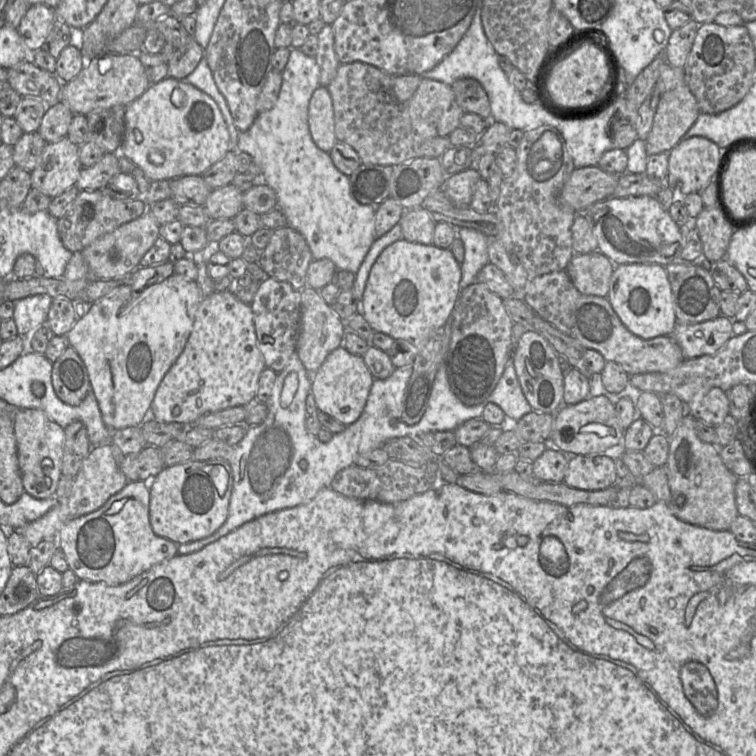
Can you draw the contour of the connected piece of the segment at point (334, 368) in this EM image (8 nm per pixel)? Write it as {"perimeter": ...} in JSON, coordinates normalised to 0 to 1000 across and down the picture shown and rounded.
{"perimeter":[[[447,459],[411,496],[410,521],[423,545],[437,549],[456,563],[462,563],[478,550],[487,532],[493,507],[495,501],[481,474],[463,466],[456,459]]]}

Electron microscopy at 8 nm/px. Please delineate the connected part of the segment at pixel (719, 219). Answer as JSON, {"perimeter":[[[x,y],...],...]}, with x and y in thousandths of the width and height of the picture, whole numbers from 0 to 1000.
{"perimeter":[[[933,274],[921,287],[921,302],[929,320],[930,337],[940,348],[959,341],[972,304],[948,274]]]}

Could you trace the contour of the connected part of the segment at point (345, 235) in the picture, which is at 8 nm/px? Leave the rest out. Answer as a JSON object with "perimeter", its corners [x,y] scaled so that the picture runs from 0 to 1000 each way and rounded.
{"perimeter":[[[385,66],[382,87],[376,97],[376,116],[369,135],[358,147],[347,151],[337,167],[331,173],[321,176],[321,180],[316,189],[315,201],[328,202],[337,209],[340,217],[348,228],[351,242],[361,247],[366,255],[368,276],[370,276],[377,283],[380,291],[382,292],[382,298],[403,315],[414,343],[438,344],[447,361],[472,361],[480,351],[485,336],[488,335],[496,320],[495,294],[497,288],[499,275],[480,271],[472,265],[466,251],[464,234],[455,231],[443,218],[439,208],[435,204],[429,202],[419,193],[414,184],[409,167],[409,147],[414,127],[423,115],[425,108],[417,78],[403,74],[397,66]]]}

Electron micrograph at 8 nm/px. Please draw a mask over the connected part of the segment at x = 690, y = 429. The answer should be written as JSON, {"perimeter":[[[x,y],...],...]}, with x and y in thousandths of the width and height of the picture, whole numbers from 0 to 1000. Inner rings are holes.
{"perimeter":[[[907,548],[893,574],[885,578],[886,593],[881,615],[888,663],[882,668],[890,681],[903,690],[946,702],[966,701],[968,690],[978,681],[972,655],[978,631],[960,618],[950,590],[926,582],[919,570],[919,557],[917,550]],[[896,656],[907,659],[903,669],[890,664]]]}

